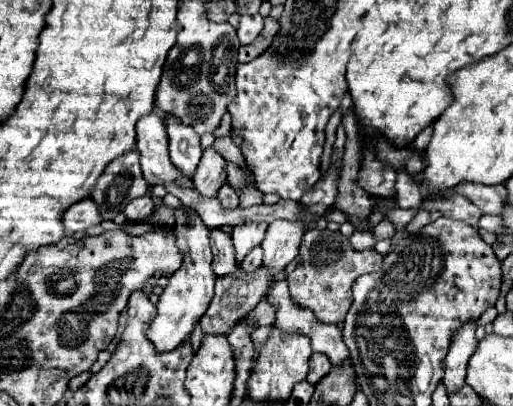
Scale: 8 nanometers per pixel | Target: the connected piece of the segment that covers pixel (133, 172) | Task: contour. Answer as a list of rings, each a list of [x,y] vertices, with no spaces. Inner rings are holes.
[[[133,149],[105,167],[89,197],[97,203],[101,217],[113,221],[115,215],[121,213],[131,199],[137,199],[145,193],[147,183],[141,175],[139,155]]]

